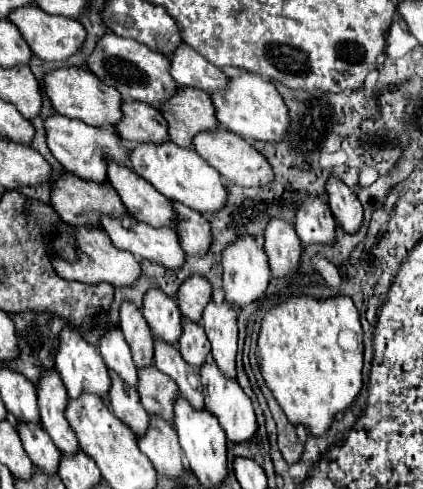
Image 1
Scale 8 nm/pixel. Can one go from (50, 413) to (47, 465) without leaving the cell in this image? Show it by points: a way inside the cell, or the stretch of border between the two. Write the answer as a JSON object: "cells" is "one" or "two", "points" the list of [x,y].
{"cells":"two","points":[[40,423],[43,430],[53,439],[55,446],[61,451],[62,455]]}

